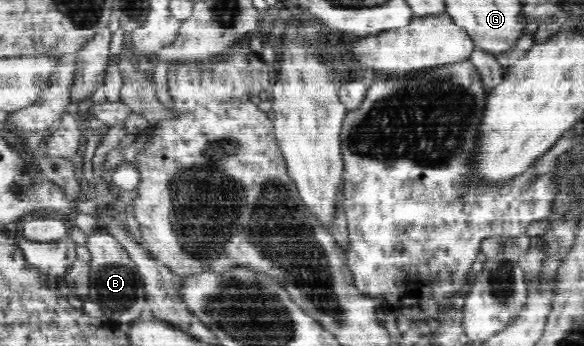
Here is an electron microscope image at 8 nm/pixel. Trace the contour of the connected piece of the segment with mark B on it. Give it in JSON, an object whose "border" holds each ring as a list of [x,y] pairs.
{"border":[[[106,230],[97,231],[88,236],[88,249],[92,254],[90,260],[91,286],[89,298],[91,302],[97,302],[97,306],[103,310],[107,320],[115,322],[135,322],[141,318],[143,306],[145,306],[145,281],[138,265],[130,253],[126,251],[125,245]]]}

